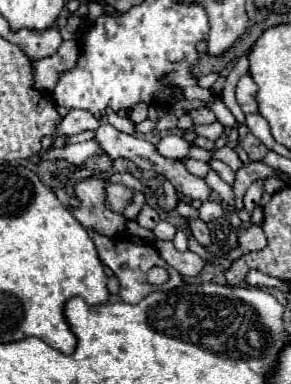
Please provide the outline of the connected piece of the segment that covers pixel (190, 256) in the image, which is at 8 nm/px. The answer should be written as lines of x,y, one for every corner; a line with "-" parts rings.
155,239
153,241
153,247
157,249
159,257
167,261
167,265
171,265
173,269
177,269
183,277
195,277
203,271
205,267
205,261
195,255
193,251
187,251
187,253
179,253
171,241
159,241

